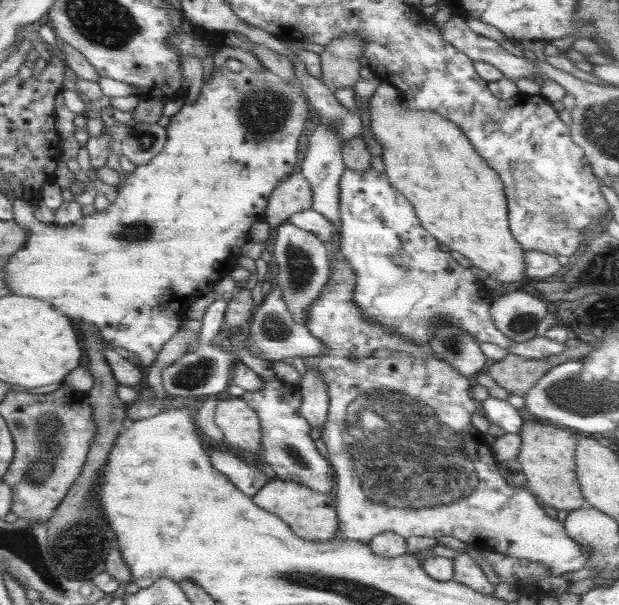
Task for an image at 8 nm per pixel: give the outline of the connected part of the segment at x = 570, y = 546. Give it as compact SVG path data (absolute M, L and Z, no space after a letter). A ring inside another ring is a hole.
M319 122L316 130L313 133L310 133L307 137L309 140L309 147L307 155L301 163L301 175L307 179L307 183L311 185L313 192L313 202L311 203L311 208L316 213L323 215L325 219L329 220L334 227L334 238L332 243L337 248L337 258L335 259L335 264L330 263L331 274L329 274L329 280L325 284L325 288L321 290L321 295L312 303L312 306L308 309L306 317L304 317L305 327L311 332L311 335L314 335L317 339L320 339L327 347L326 351L320 353L319 355L313 355L305 358L305 364L307 369L313 368L318 376L321 376L324 379L326 385L326 392L329 394L330 406L328 407L328 416L327 421L323 426L321 439L325 442L325 445L329 452L329 461L332 465L332 469L335 475L335 490L333 496L337 500L337 521L339 521L337 526L337 531L335 532L334 539L343 541L344 539L354 539L355 541L360 541L361 543L369 543L372 537L379 535L380 533L385 533L391 531L396 533L396 535L401 535L404 538L407 537L443 537L443 535L451 535L461 541L466 542L467 544L472 543L478 549L483 550L493 550L494 552L504 553L508 556L515 556L519 559L529 560L534 562L539 562L545 564L552 573L553 576L567 575L569 572L577 571L578 569L583 569L588 561L588 555L586 551L582 548L582 545L579 545L572 537L567 535L564 525L556 520L547 516L543 511L540 504L541 502L535 498L533 494L526 485L524 486L513 486L513 483L510 482L507 478L506 473L501 469L498 461L494 458L493 455L490 455L491 445L482 438L477 429L471 423L471 414L480 411L480 402L471 397L469 393L470 387L473 382L471 378L462 376L450 363L447 363L443 360L437 359L428 359L426 355L425 347L415 344L411 339L405 337L404 335L399 335L396 331L391 331L388 329L389 325L375 325L368 317L364 309L357 307L352 302L352 297L355 291L355 285L357 285L357 278L355 278L355 272L353 268L350 267L340 252L340 229L341 219L340 219L340 185L339 181L343 172L345 172L345 165L342 160L342 145L341 136L339 136L336 127L332 125L324 125L324 123ZM387 348L395 349L395 352L399 352L400 355L403 355L403 361L399 359L385 359L381 361L378 357L374 357L372 353L376 349Z

